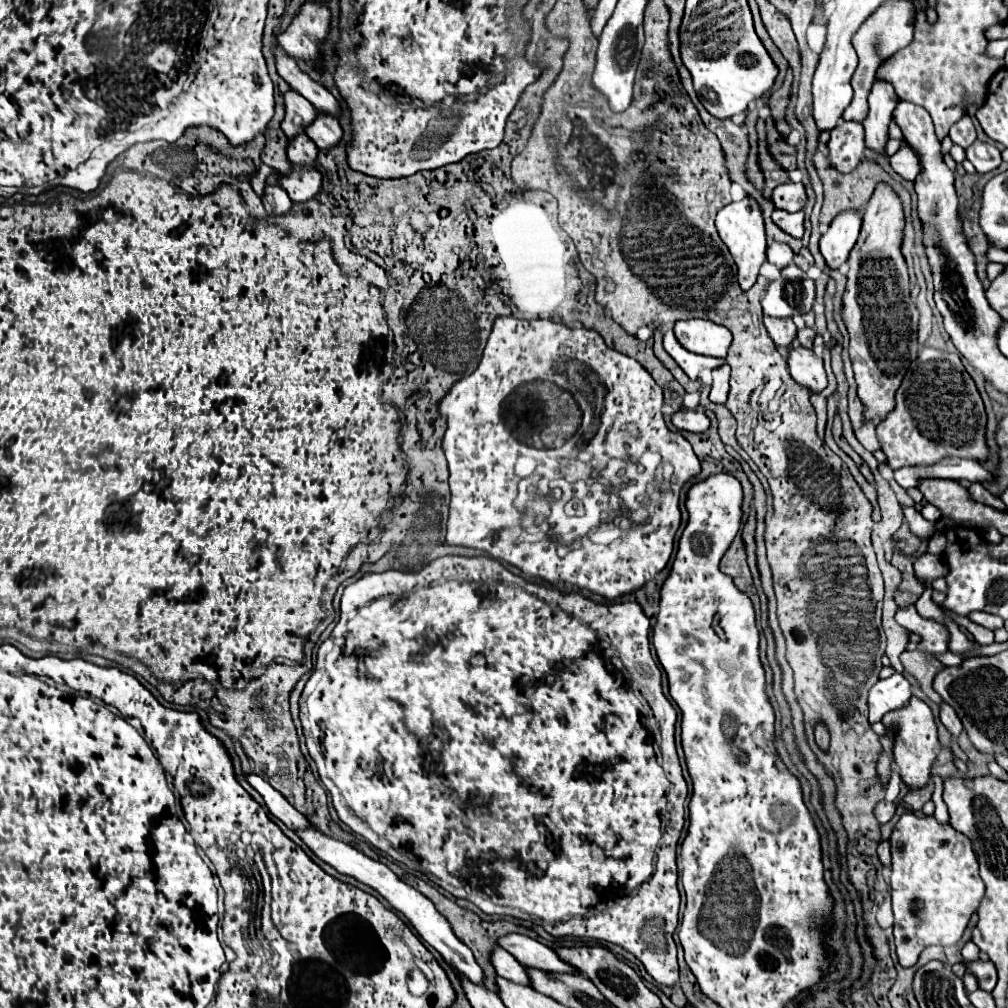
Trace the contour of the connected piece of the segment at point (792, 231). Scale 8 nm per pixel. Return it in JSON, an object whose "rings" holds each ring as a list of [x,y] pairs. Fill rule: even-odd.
{"rings":[[[774,210],[774,212],[772,212],[772,222],[774,222],[780,230],[784,230],[786,234],[790,234],[792,238],[802,238],[802,234],[804,234],[804,226],[802,226],[802,222],[804,222],[804,212],[802,212],[802,210],[796,212],[796,214],[788,214],[788,212],[784,212],[784,210]]]}

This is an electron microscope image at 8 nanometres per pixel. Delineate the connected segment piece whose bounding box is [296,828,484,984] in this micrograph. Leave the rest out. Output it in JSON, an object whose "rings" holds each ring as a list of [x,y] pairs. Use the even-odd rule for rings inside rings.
{"rings":[[[314,828],[298,830],[296,834],[298,834],[298,838],[300,838],[322,862],[330,864],[330,866],[332,866],[334,870],[338,870],[340,874],[352,876],[354,880],[358,880],[358,882],[370,886],[372,890],[376,890],[384,900],[390,902],[392,908],[396,908],[398,912],[402,912],[402,914],[410,920],[410,924],[416,928],[416,932],[420,934],[420,938],[426,940],[432,948],[436,948],[436,950],[442,954],[442,958],[444,958],[450,966],[454,966],[458,972],[462,972],[464,976],[468,976],[468,980],[472,980],[474,984],[482,984],[482,976],[484,976],[484,974],[482,974],[482,968],[476,964],[472,952],[468,950],[468,946],[464,946],[464,944],[454,936],[454,932],[452,932],[452,928],[448,926],[446,918],[438,914],[438,910],[434,908],[434,904],[432,904],[424,894],[420,894],[420,892],[414,890],[412,886],[404,884],[388,866],[384,866],[384,864],[380,864],[380,862],[368,858],[366,854],[362,854],[360,850],[356,850],[354,846],[350,846],[350,844],[346,844],[346,842],[328,838],[328,836],[320,834],[320,832],[314,830]]]}

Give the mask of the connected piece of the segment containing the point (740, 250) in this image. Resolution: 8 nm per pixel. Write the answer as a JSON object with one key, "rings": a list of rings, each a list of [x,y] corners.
{"rings":[[[744,198],[740,202],[732,202],[724,206],[716,216],[716,228],[722,242],[728,246],[736,266],[738,266],[738,284],[742,290],[750,290],[758,278],[760,266],[766,260],[766,234],[764,234],[764,220],[758,204],[752,198]]]}

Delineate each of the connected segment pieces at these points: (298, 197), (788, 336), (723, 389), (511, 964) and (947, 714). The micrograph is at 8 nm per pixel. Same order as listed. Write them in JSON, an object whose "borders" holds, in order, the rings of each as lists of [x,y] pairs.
{"borders":[[[[292,164],[292,174],[278,178],[278,182],[294,202],[306,202],[318,194],[322,176],[314,166]]],[[[764,316],[764,326],[776,346],[790,346],[790,342],[796,338],[796,326],[792,318],[780,320],[772,316]]],[[[724,364],[716,370],[712,370],[712,390],[710,400],[716,404],[724,404],[728,398],[728,378],[730,378],[730,366]]],[[[500,946],[496,950],[492,950],[492,958],[490,958],[494,970],[498,976],[508,978],[512,982],[520,982],[520,984],[528,984],[528,976],[524,972],[524,966],[512,958],[512,954],[508,954],[506,950],[502,950]]],[[[940,704],[940,720],[942,720],[942,724],[946,726],[946,730],[948,730],[952,736],[958,736],[958,734],[962,732],[962,722],[960,722],[960,718],[956,716],[956,712],[952,710],[952,706]]]]}

